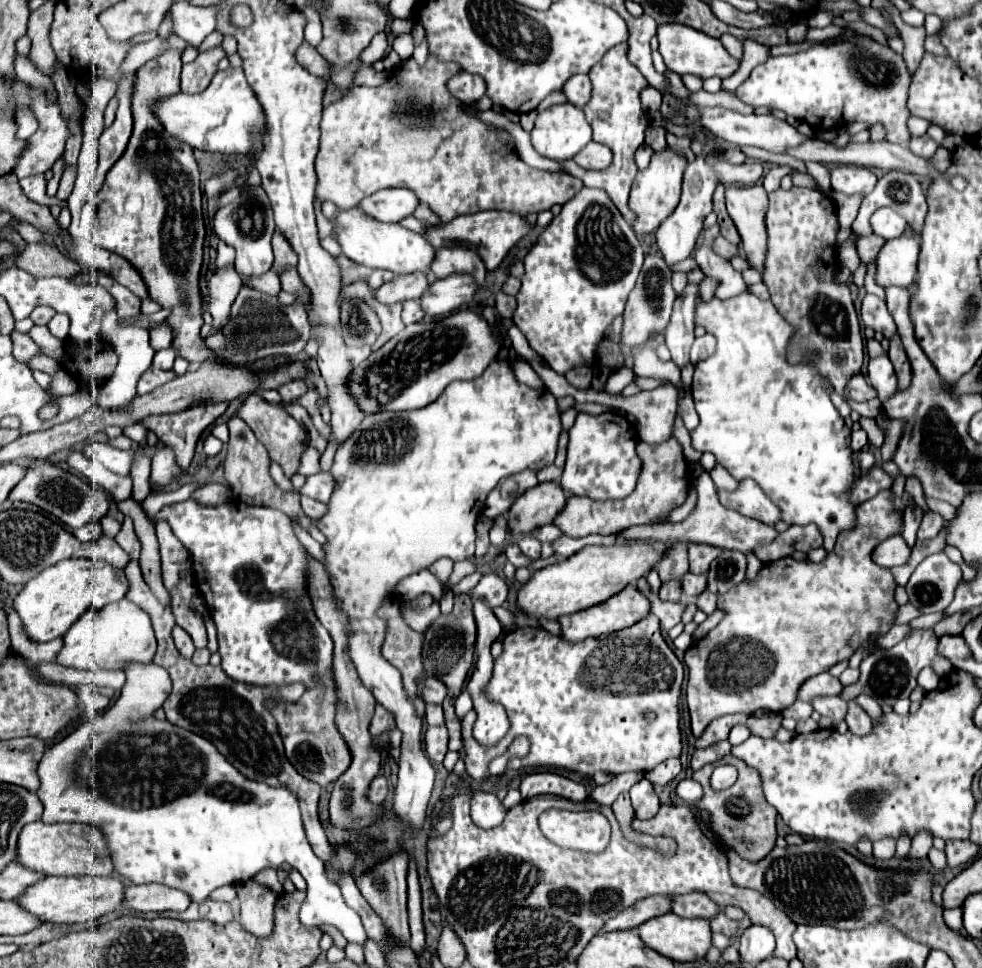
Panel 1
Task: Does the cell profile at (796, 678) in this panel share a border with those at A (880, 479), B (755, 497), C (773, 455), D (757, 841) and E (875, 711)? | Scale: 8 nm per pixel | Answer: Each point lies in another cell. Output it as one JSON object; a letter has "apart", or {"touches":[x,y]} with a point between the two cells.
{"A":{"touches":[873,496]},"B":"apart","C":{"touches":[845,530]},"D":"apart","E":"apart"}

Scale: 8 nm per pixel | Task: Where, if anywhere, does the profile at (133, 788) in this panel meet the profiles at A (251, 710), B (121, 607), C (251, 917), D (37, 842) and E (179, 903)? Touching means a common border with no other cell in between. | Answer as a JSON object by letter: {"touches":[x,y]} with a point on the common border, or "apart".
{"A":{"touches":[219,752]},"B":{"touches":[137,663]},"C":{"touches":[244,881]},"D":{"touches":[91,827]},"E":{"touches":[163,885]}}

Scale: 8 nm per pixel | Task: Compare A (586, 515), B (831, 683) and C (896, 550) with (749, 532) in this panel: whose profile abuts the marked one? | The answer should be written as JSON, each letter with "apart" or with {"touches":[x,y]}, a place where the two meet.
{"A":{"touches":[639,524]},"B":"apart","C":"apart"}

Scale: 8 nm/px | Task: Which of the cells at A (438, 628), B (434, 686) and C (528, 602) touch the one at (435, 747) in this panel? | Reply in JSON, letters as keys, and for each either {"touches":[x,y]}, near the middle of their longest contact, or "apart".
{"A":{"touches":[448,736]},"B":"apart","C":"apart"}

